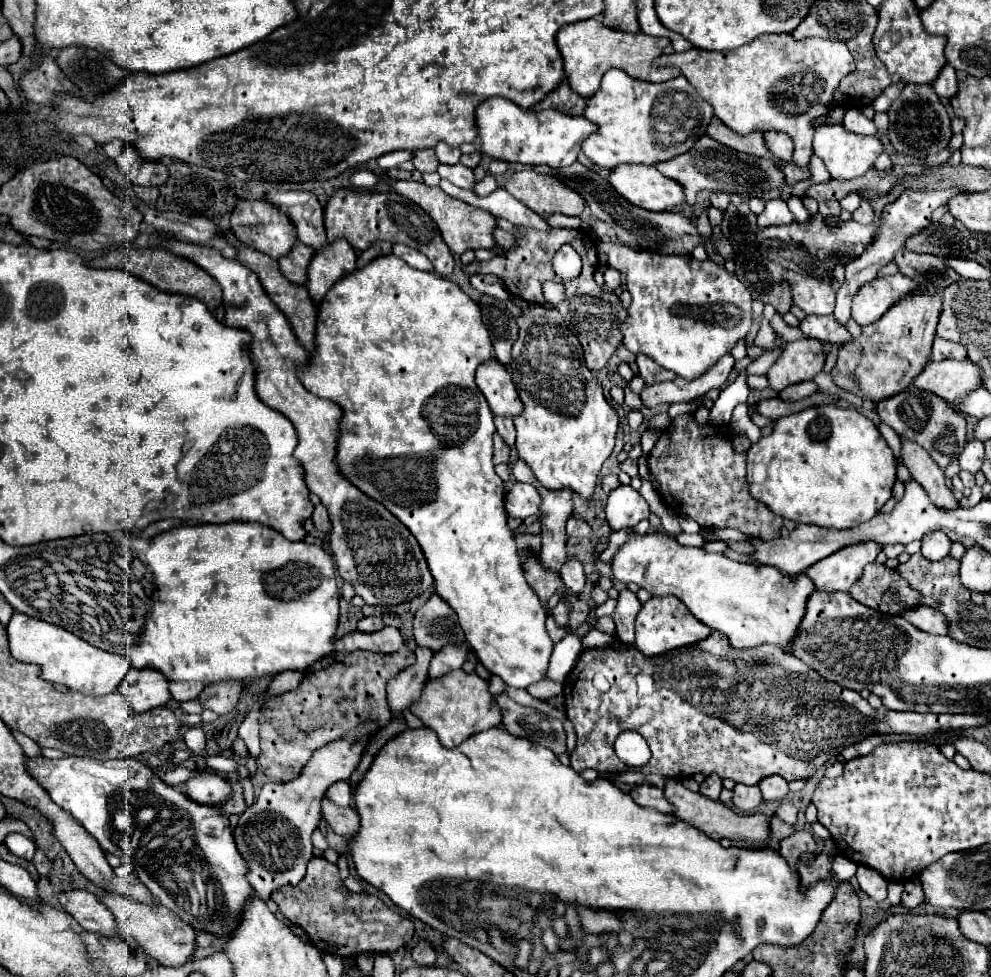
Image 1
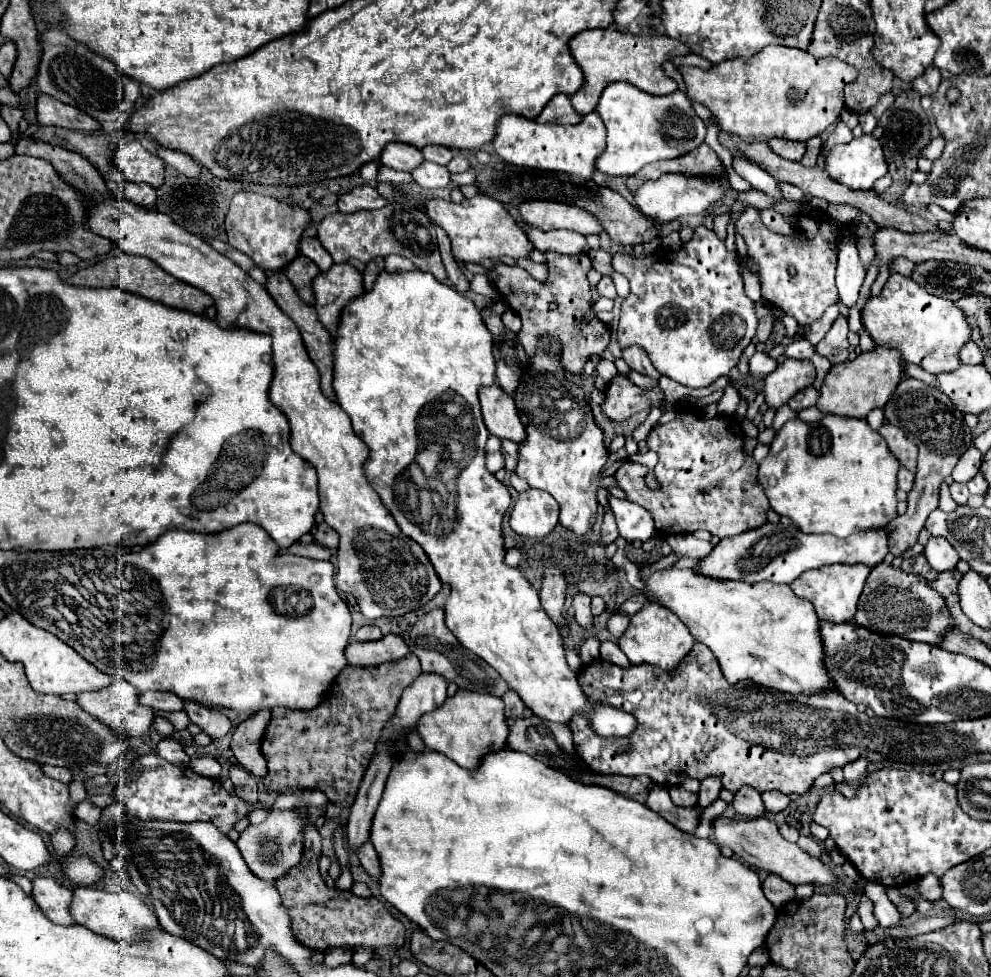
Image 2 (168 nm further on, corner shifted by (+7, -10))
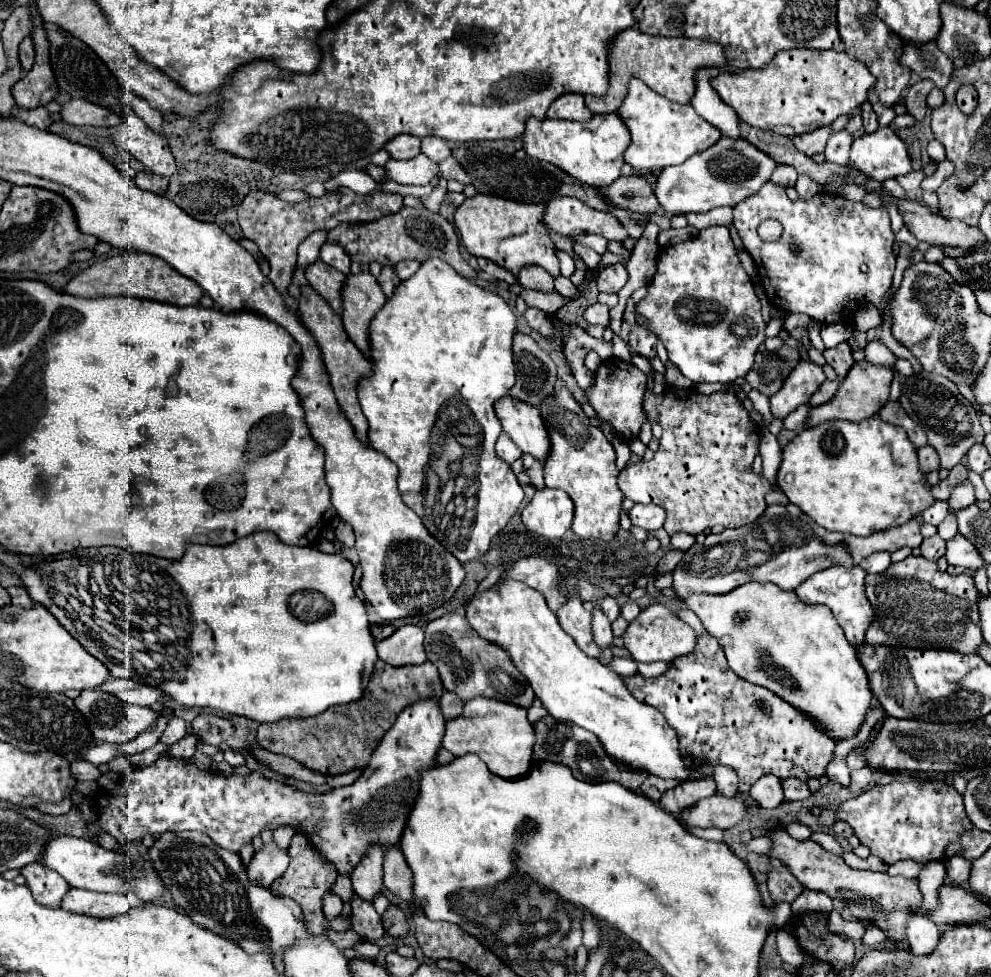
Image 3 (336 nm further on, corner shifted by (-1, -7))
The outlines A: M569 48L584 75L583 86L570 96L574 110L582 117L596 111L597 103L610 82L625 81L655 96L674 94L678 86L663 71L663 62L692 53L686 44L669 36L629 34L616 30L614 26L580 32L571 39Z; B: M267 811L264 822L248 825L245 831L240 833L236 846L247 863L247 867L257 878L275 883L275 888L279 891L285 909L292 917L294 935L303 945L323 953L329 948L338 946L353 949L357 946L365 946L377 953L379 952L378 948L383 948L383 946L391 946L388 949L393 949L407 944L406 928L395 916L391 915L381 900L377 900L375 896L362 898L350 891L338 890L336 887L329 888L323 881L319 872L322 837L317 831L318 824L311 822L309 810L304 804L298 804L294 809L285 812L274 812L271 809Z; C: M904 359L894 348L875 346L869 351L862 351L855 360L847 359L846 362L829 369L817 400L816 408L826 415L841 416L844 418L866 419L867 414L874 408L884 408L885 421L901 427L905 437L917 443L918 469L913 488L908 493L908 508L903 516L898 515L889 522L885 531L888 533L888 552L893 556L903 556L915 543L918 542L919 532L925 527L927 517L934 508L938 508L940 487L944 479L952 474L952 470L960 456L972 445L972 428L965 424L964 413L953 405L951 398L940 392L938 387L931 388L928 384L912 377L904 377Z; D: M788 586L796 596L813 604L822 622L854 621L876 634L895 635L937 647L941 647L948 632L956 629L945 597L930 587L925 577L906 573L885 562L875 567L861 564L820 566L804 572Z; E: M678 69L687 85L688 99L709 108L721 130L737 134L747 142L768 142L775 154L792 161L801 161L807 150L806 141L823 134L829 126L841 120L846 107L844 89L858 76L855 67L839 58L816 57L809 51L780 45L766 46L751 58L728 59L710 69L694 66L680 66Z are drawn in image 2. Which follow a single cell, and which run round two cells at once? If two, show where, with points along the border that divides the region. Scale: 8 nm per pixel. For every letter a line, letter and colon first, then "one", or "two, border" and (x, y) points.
A: one
B: two, border (294, 809), (301, 822), (300, 861), (277, 877), (275, 882)
C: two, border (903, 376), (884, 404), (884, 407)
D: two, border (872, 567), (866, 575), (858, 598), (854, 620)
E: two, border (767, 141), (771, 137), (777, 136), (805, 142)

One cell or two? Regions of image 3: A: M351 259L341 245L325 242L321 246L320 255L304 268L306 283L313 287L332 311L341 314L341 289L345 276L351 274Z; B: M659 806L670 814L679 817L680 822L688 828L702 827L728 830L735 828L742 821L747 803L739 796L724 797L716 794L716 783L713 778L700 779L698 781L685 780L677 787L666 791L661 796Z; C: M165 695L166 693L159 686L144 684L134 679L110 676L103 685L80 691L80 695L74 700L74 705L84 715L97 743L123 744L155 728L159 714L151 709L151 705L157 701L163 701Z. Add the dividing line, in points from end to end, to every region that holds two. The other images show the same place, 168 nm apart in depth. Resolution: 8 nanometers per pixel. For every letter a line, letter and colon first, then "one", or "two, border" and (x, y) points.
A: two, border (319, 258), (332, 266), (345, 275)
B: two, border (715, 794), (713, 793), (710, 796), (701, 798), (685, 808), (679, 816)
C: two, border (101, 686), (103, 690), (114, 694), (124, 702), (150, 707)

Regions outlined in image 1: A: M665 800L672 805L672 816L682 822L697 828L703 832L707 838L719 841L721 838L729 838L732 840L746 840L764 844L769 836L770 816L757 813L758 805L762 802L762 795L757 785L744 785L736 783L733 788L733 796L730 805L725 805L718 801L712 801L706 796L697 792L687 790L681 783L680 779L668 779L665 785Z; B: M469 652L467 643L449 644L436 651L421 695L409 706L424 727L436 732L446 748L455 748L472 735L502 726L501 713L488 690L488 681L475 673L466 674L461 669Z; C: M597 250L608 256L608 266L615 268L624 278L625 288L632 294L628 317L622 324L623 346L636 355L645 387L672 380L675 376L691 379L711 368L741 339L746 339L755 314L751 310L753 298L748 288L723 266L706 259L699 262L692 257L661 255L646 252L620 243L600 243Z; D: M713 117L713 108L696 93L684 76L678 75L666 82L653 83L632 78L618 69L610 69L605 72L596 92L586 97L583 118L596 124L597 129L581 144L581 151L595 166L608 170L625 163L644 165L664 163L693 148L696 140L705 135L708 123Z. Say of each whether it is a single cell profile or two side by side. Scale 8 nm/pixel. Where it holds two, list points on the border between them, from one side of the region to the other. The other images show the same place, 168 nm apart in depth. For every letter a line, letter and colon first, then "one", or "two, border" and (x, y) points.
A: two, border (729, 805), (741, 813), (755, 812)
B: two, border (460, 669), (451, 669), (438, 677), (428, 679)
C: two, border (636, 355), (644, 354), (651, 357), (675, 375)
D: one

